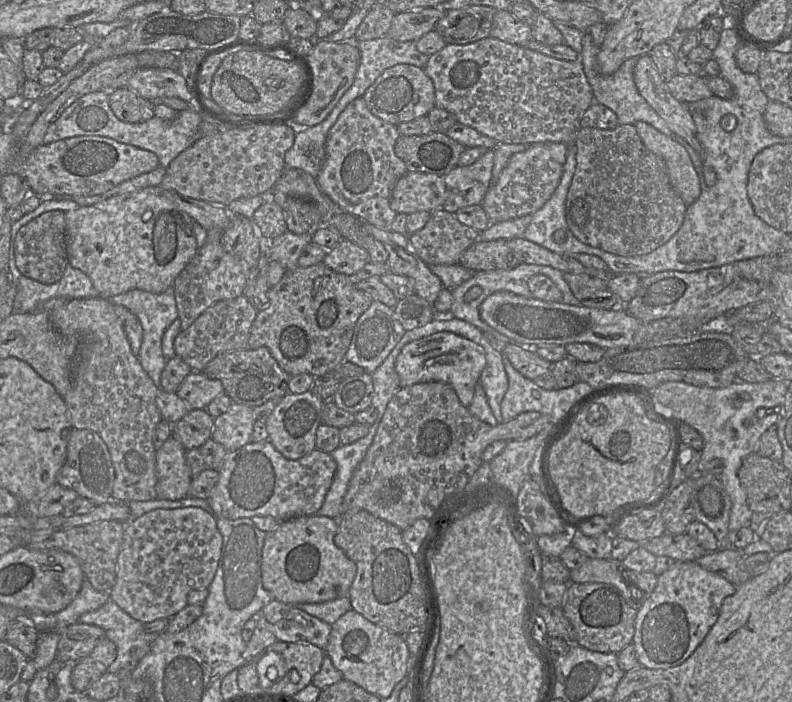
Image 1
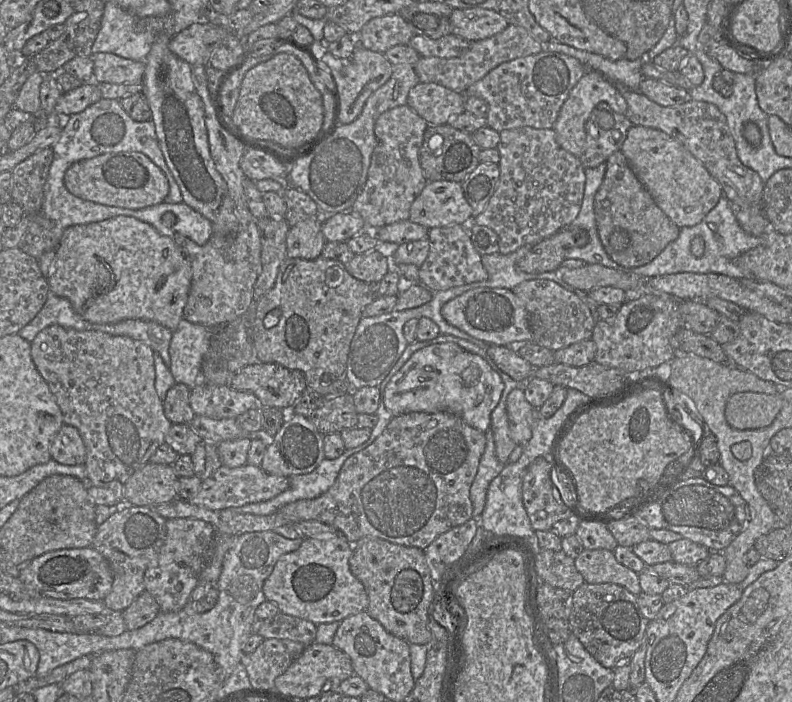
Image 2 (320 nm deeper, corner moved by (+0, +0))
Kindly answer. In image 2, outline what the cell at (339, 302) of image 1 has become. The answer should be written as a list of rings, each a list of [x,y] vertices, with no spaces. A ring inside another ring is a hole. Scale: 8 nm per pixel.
[[[318,257],[312,260],[286,258],[280,265],[274,286],[255,303],[252,343],[255,360],[275,363],[292,370],[300,370],[307,381],[307,391],[320,394],[323,374],[345,378],[350,345],[364,308],[373,302],[376,294],[368,283],[348,273],[345,266],[332,259]]]

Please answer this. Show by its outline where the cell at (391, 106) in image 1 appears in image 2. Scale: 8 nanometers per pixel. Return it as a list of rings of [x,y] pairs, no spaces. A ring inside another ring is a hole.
[[[419,82],[410,91],[406,105],[430,126],[444,125],[465,111],[465,95],[436,83]]]

